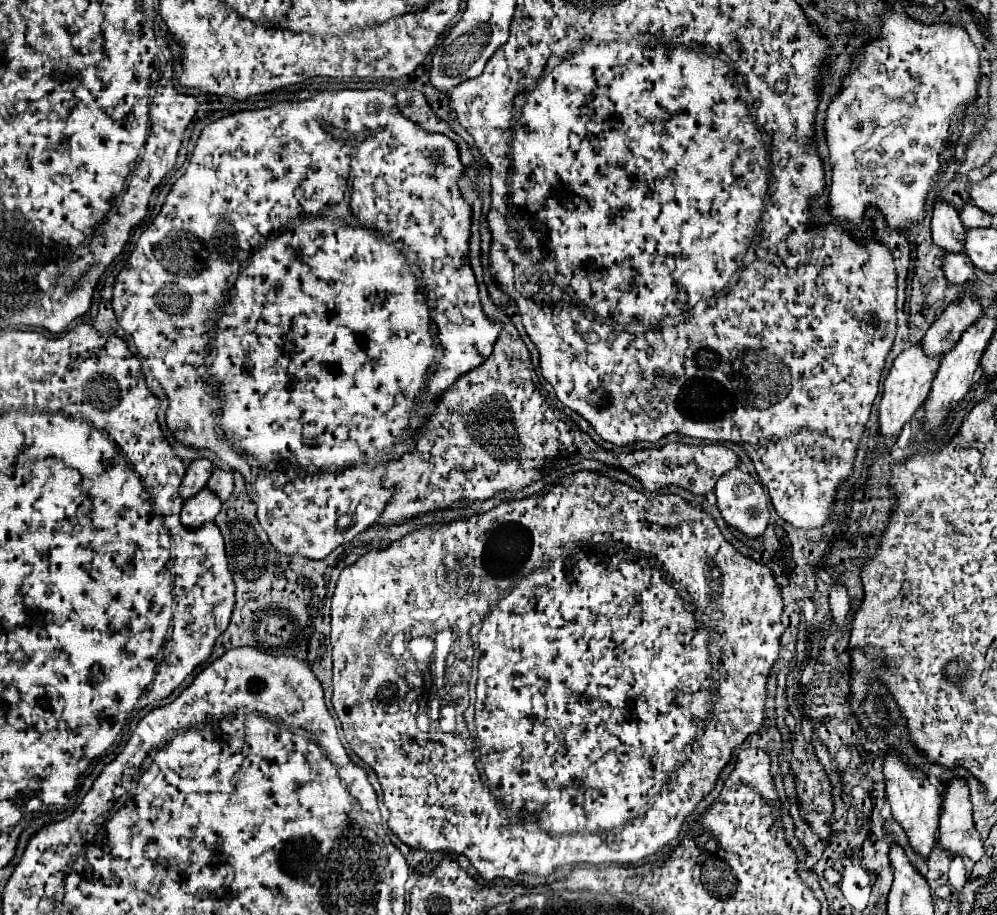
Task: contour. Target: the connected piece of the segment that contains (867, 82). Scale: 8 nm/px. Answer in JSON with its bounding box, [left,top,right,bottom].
[826,2,978,232]

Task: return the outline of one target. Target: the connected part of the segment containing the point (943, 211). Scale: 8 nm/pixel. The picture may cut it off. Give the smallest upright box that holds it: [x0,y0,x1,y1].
[930,200,966,252]

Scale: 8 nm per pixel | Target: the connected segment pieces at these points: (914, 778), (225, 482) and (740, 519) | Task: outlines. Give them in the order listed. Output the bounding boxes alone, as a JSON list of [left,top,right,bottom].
[[884,750,940,858],[208,468,234,500],[716,468,770,538]]

